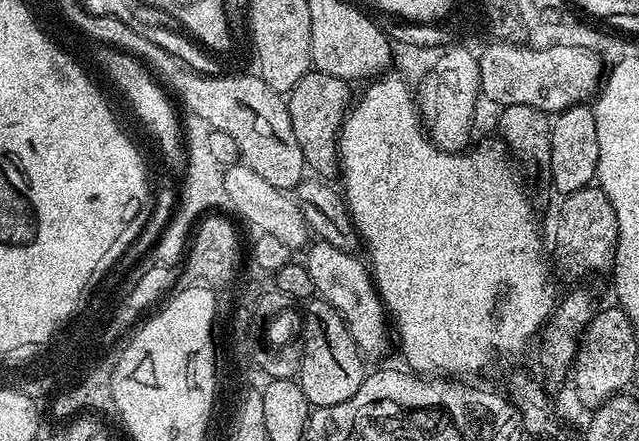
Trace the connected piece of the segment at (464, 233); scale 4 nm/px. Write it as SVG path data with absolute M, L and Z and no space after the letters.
M383 75L377 79L371 80L365 86L366 90L362 94L357 94L356 100L351 104L346 117L342 121L342 130L338 132L338 167L340 170L340 178L342 177L341 192L344 194L344 200L347 211L350 213L350 218L354 222L354 229L357 236L360 238L361 244L366 244L365 256L368 258L368 268L370 276L374 279L374 287L378 291L378 298L382 301L382 306L385 307L389 320L392 322L392 329L398 332L398 345L402 348L402 357L405 368L413 371L418 375L433 375L438 379L466 379L469 373L478 373L481 369L486 369L494 361L494 353L522 353L526 349L526 344L533 342L539 336L540 330L549 322L555 308L556 296L554 297L554 289L550 286L550 265L546 262L546 253L542 250L542 233L538 230L538 217L534 214L534 205L530 202L530 197L526 194L526 185L522 182L522 173L519 162L515 160L509 149L506 148L505 141L499 139L497 136L490 137L487 141L482 141L478 146L475 144L469 151L461 153L446 153L445 150L438 148L427 134L423 126L423 121L419 116L419 108L416 104L415 94L412 89L403 89L401 82L394 81L387 75Z

